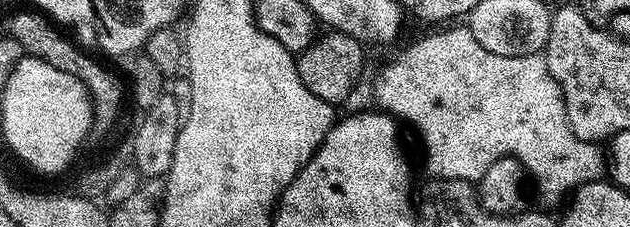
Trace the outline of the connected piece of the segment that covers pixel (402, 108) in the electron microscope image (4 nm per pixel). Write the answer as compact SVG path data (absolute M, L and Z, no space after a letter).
M467 26L449 27L452 27L449 31L433 30L436 31L433 35L406 48L376 75L375 106L405 124L408 122L416 126L424 142L424 151L428 154L428 167L436 174L433 176L437 180L465 178L464 131L468 131L470 150L496 151L492 153L520 160L544 199L560 199L605 174L605 152L600 152L595 142L580 139L574 133L564 108L564 99L560 96L560 86L558 81L554 81L543 54L502 57L482 49Z

